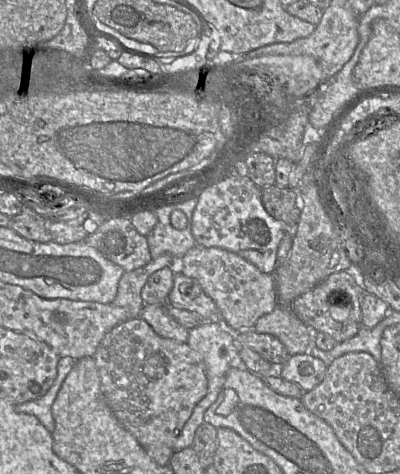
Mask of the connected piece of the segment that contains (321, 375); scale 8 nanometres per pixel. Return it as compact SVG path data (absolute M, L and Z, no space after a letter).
M296 354L279 367L278 375L297 384L303 392L309 392L325 378L328 366L310 354Z

